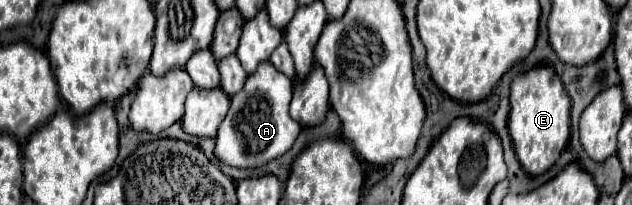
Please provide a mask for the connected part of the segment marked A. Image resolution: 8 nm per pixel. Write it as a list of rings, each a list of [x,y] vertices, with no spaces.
[[[269,61],[247,77],[241,93],[231,97],[231,107],[215,139],[215,157],[237,169],[255,169],[281,157],[295,143],[301,125],[289,117],[289,99],[293,97],[293,79],[277,71]]]

